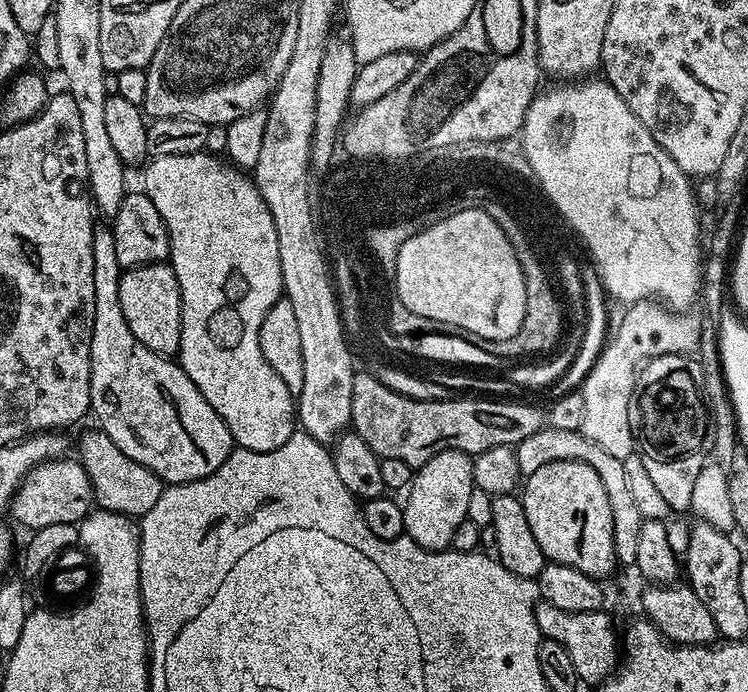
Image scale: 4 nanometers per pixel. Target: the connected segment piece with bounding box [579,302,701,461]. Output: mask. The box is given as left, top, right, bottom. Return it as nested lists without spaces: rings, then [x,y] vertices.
[[[636,302],[627,309],[622,327],[605,344],[593,369],[583,382],[579,392],[584,400],[584,420],[580,431],[584,436],[590,438],[590,442],[598,442],[602,450],[608,451],[610,455],[619,460],[626,460],[636,452],[636,441],[632,439],[632,427],[628,411],[632,405],[632,395],[636,389],[636,374],[648,363],[649,360],[665,356],[666,354],[692,354],[699,346],[699,332],[701,317],[688,316],[692,314],[681,314],[676,310],[669,310],[660,302]]]

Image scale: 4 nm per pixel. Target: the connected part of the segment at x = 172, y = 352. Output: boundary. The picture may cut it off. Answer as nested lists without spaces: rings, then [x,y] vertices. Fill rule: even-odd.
[[[171,263],[147,264],[120,273],[118,297],[126,325],[143,346],[154,354],[175,357],[180,351],[182,334],[182,298],[178,278]]]

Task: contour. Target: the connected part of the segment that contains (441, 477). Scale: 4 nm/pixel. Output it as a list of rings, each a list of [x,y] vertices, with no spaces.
[[[448,449],[421,464],[409,484],[406,502],[403,501],[405,535],[420,548],[445,551],[451,547],[454,531],[467,519],[467,503],[475,488],[473,459],[465,452]]]

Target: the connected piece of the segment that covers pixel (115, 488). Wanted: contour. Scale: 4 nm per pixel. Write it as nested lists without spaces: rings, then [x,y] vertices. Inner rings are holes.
[[[101,430],[84,432],[80,436],[78,459],[86,470],[92,487],[92,498],[97,509],[105,512],[123,512],[129,518],[139,518],[154,507],[166,484],[146,466],[139,465],[121,452]]]

